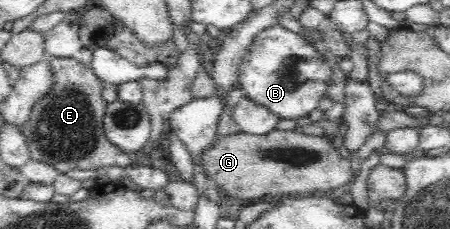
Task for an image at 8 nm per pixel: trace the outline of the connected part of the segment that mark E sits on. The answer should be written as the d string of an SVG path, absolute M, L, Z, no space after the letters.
M53 58L48 62L54 80L49 92L32 104L21 127L30 157L53 165L61 174L72 168L127 167L133 156L112 144L104 131L104 115L109 103L104 100L102 80L90 65L76 59Z

